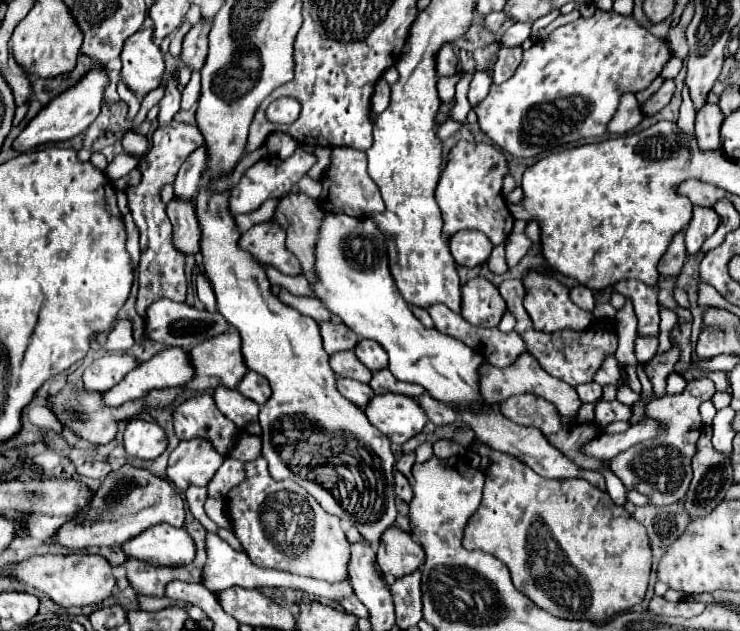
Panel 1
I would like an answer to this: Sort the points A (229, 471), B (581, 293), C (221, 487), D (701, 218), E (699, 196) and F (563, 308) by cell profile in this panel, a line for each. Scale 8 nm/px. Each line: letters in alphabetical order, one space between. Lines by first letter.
A C
B
D
E
F

